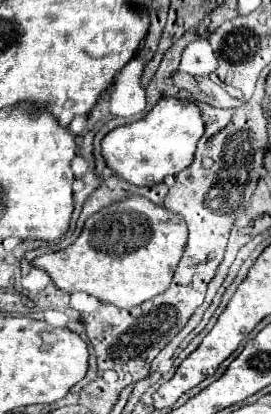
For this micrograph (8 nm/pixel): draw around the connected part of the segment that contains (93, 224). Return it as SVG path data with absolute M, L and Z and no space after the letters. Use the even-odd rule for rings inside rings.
M129 196L89 216L85 220L79 238L71 246L35 258L33 266L45 270L57 284L57 288L65 290L67 294L87 292L99 298L101 302L109 302L119 308L135 308L169 288L177 262L183 256L185 244L187 244L187 224L181 214L167 210L165 206L157 206L143 196Z

